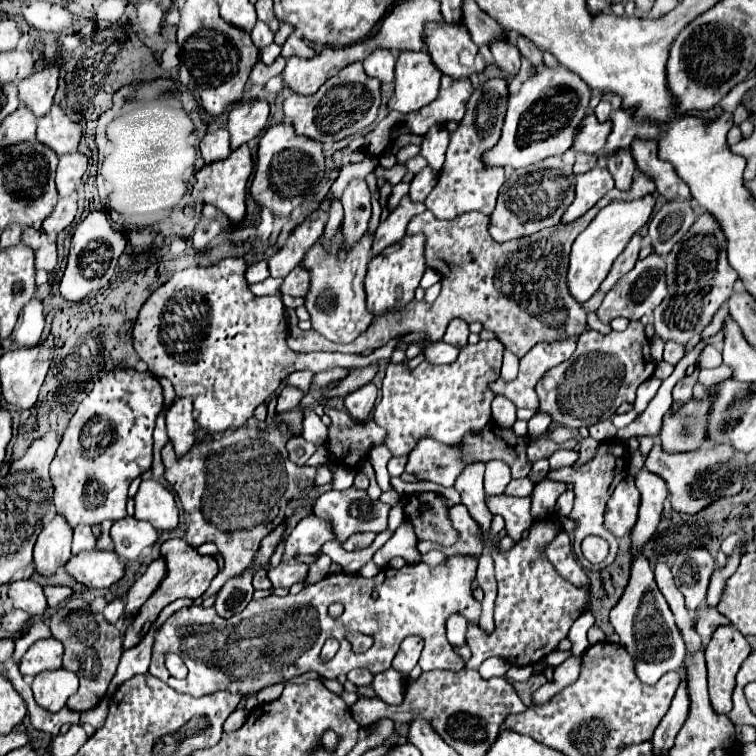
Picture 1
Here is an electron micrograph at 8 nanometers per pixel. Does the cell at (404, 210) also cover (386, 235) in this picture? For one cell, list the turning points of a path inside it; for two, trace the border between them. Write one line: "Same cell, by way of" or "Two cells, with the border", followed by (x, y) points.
Same cell, by way of (399, 224)

